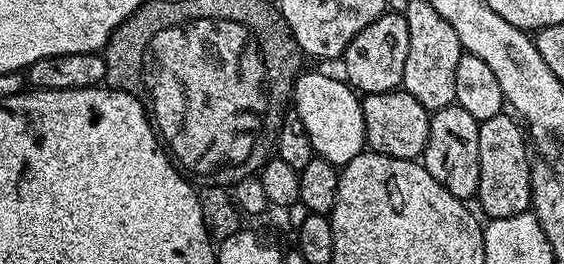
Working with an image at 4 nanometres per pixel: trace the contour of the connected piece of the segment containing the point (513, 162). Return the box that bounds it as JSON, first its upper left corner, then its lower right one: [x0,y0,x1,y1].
[475,110,533,220]

